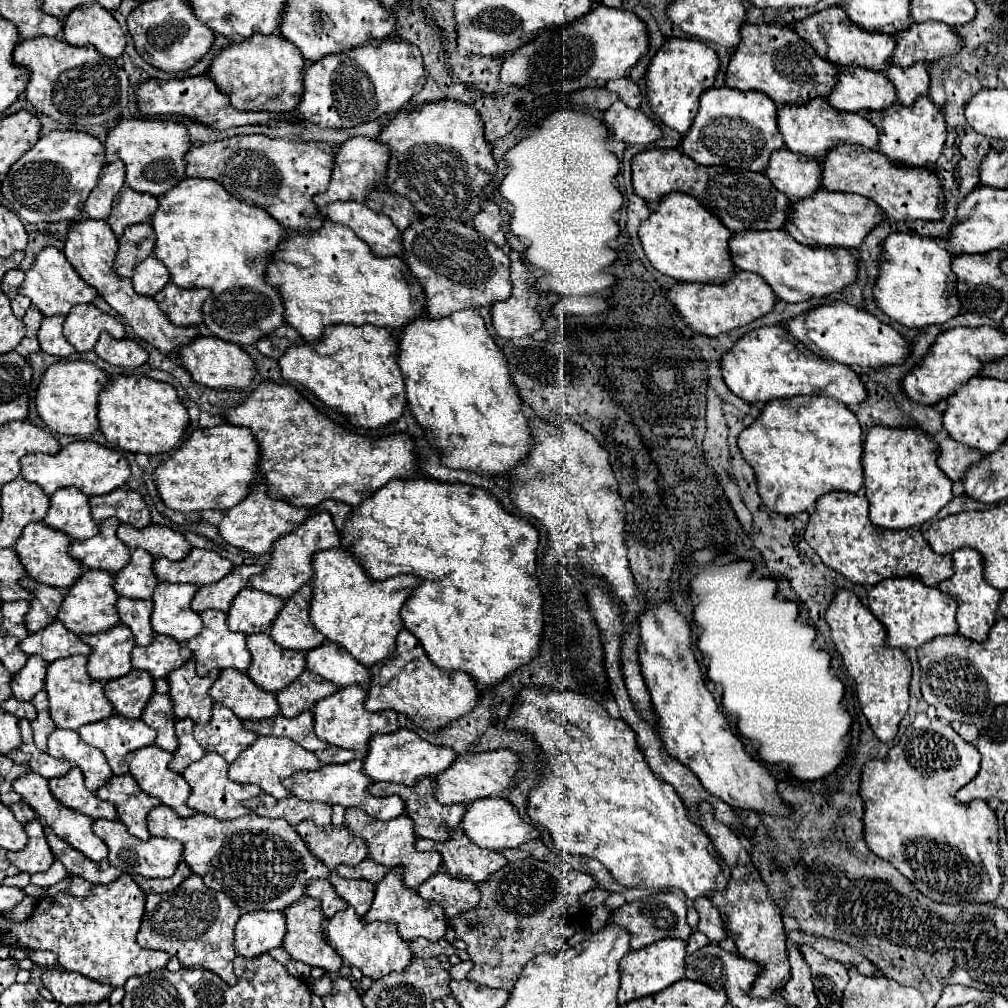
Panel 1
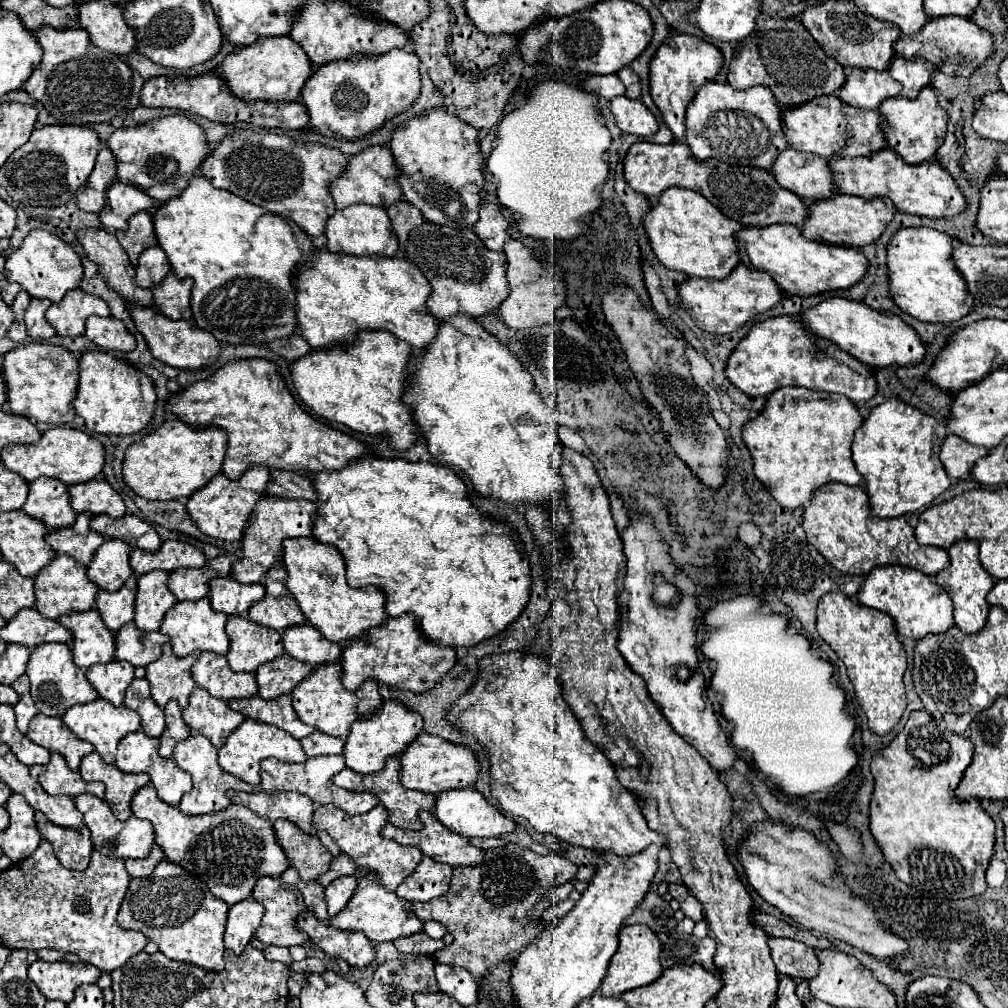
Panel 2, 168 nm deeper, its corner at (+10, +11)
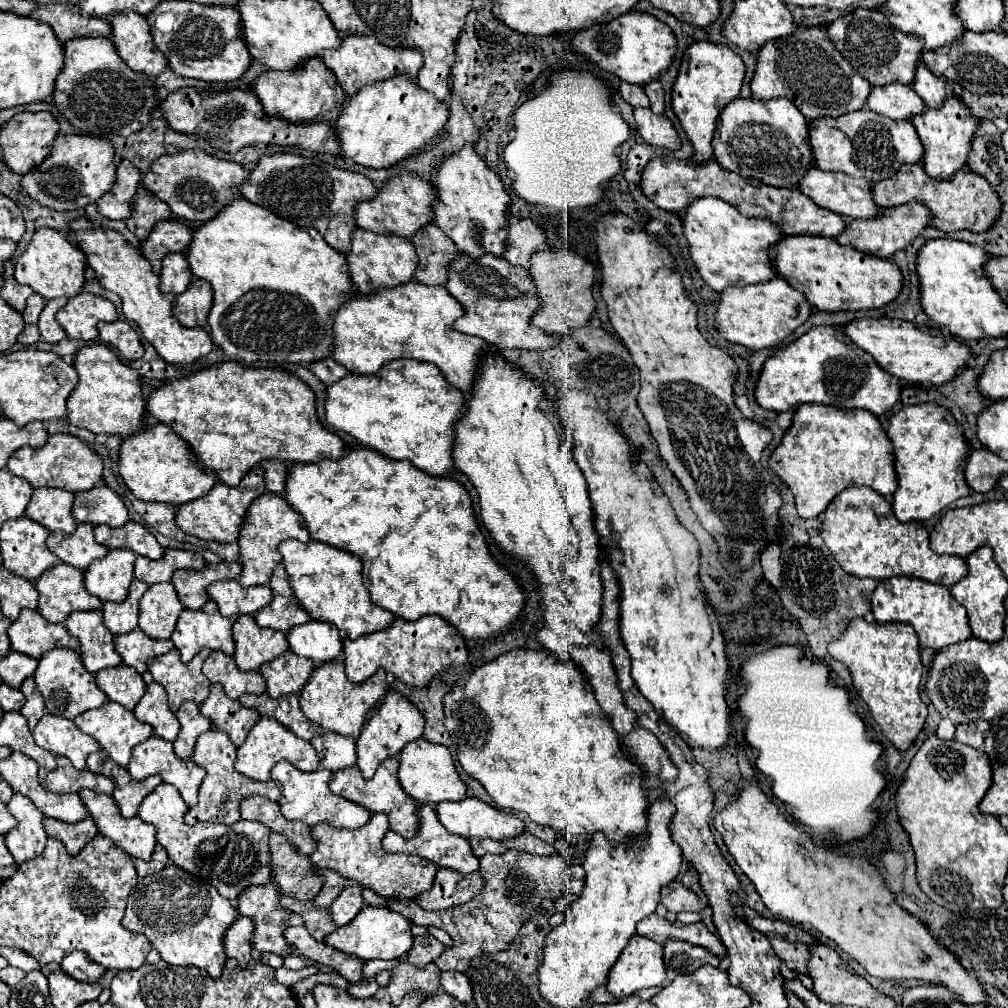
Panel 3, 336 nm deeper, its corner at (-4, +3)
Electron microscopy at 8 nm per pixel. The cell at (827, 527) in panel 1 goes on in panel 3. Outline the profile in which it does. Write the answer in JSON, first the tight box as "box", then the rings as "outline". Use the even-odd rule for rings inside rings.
{"box":[822,486,968,588],"outline":[[[854,486],[834,498],[824,512],[822,540],[836,562],[858,578],[884,580],[890,576],[916,576],[952,588],[968,574],[964,558],[936,554],[928,546],[928,532],[920,522],[896,520],[890,502],[866,486]]]}

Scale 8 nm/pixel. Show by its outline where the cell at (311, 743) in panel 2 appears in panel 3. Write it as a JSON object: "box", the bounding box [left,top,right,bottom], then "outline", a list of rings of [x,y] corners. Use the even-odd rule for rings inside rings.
{"box":[312,732,356,772],"outline":[[[324,732],[322,736],[312,740],[312,746],[316,748],[316,752],[320,756],[320,764],[326,770],[336,772],[336,770],[356,764],[354,738],[334,734],[334,732]]]}

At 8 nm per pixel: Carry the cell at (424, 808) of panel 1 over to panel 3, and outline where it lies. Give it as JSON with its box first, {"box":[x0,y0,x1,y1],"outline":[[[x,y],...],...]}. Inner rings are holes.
{"box":[330,756,418,838],"outline":[[[392,756],[392,758],[386,758],[380,768],[376,770],[376,774],[370,778],[370,780],[364,780],[358,766],[354,768],[346,768],[342,772],[336,772],[330,780],[330,790],[350,802],[356,802],[364,808],[368,808],[370,812],[384,812],[390,820],[390,830],[400,834],[402,838],[412,838],[416,832],[418,832],[418,816],[416,816],[416,808],[418,804],[406,796],[406,792],[402,790],[398,778],[396,778],[396,770],[398,770],[398,760]]]}

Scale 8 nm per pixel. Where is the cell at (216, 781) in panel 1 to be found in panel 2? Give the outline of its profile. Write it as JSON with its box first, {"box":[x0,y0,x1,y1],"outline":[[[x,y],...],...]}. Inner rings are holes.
{"box":[172,734,260,814],"outline":[[[192,734],[190,738],[186,738],[180,744],[176,744],[172,760],[176,762],[178,768],[190,772],[190,776],[192,776],[192,790],[188,794],[184,794],[182,800],[180,800],[180,804],[178,804],[178,808],[184,814],[208,814],[208,812],[216,812],[216,810],[228,808],[228,804],[230,804],[228,796],[226,796],[228,790],[244,790],[244,792],[258,792],[260,790],[260,786],[246,784],[246,782],[238,780],[236,776],[224,772],[218,766],[216,756],[218,756],[218,750],[204,736]]]}

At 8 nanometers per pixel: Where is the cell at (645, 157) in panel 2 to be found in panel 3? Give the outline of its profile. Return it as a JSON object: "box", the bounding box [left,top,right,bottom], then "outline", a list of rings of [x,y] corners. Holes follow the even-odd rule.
{"box":[640,158,846,238],"outline":[[[654,158],[644,168],[640,184],[642,184],[642,190],[648,196],[648,200],[652,200],[658,208],[668,210],[668,212],[682,212],[696,198],[714,196],[714,198],[722,198],[724,202],[732,204],[746,216],[764,216],[764,218],[776,222],[786,236],[808,234],[808,236],[836,238],[846,228],[846,220],[842,216],[816,206],[800,190],[774,188],[774,186],[762,184],[760,180],[754,180],[754,178],[742,178],[734,172],[724,170],[716,160],[708,160],[706,164],[692,164],[692,162],[684,162],[684,160],[672,160],[672,158]]]}

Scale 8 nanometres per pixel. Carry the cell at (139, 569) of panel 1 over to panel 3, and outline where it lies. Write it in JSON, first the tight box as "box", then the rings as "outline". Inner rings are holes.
{"box":[84,550,134,602],"outline":[[[110,550],[84,570],[84,586],[102,602],[122,602],[134,580],[134,552]]]}

